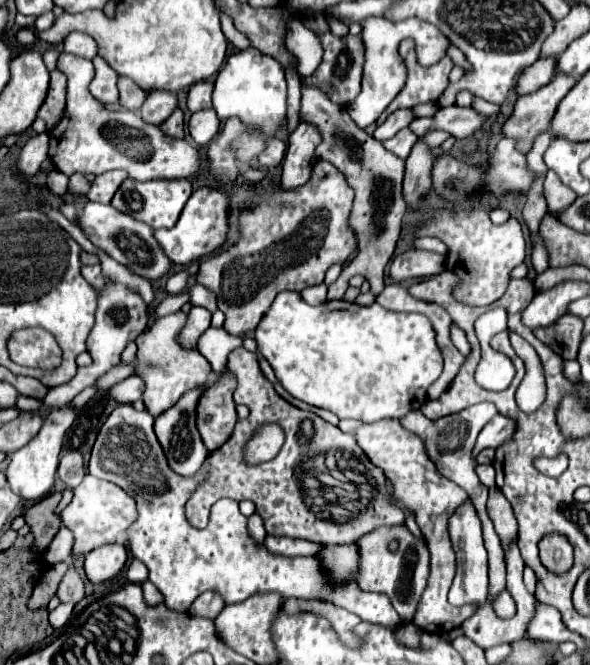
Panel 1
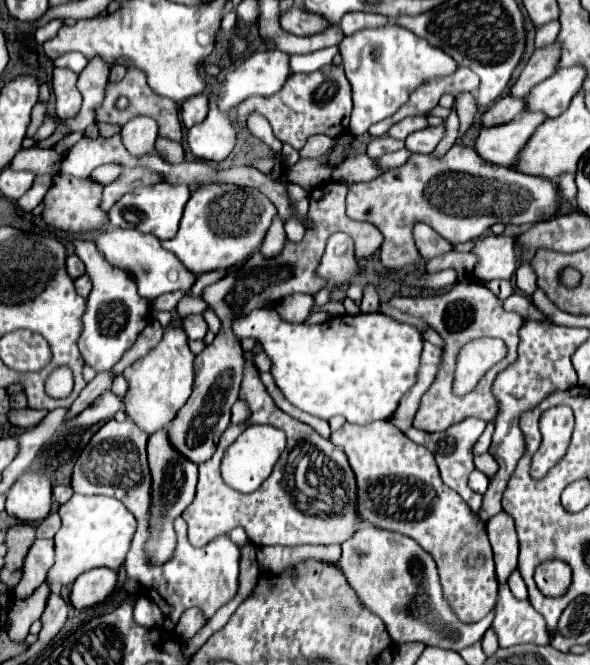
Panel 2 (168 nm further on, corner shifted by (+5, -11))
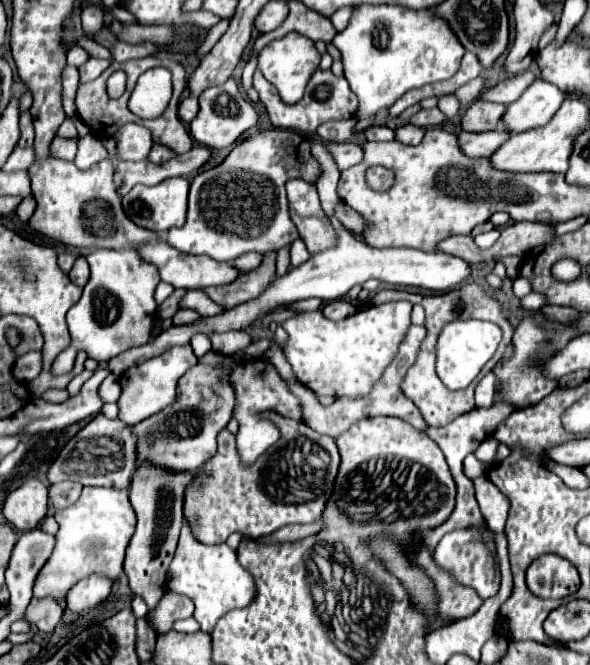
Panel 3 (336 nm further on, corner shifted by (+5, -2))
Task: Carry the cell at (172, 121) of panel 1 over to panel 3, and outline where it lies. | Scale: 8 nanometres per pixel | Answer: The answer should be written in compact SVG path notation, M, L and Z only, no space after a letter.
M153 145L151 155L149 155L149 159L153 163L163 163L163 161L173 159L173 157L177 157L177 153L173 149L169 149L169 147L163 147L163 145Z

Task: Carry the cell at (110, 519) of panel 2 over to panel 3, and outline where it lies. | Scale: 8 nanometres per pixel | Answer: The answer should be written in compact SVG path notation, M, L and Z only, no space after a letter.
M83 487L81 497L65 507L55 511L59 531L55 535L57 543L53 555L43 565L37 575L33 595L65 595L79 579L99 573L109 579L117 579L123 571L123 557L127 543L135 531L135 511L129 503L129 491L115 491L113 487Z

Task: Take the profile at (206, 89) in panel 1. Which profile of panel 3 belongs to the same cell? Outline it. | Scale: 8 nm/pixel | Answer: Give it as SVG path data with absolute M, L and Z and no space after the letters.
M187 95L181 103L179 103L179 119L189 123L199 111L199 99L195 95Z

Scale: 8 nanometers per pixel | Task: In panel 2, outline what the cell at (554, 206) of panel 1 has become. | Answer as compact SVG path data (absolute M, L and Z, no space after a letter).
M523 112L507 124L481 130L473 148L487 162L511 166L517 160L521 148L527 144L527 140L543 120L543 114Z

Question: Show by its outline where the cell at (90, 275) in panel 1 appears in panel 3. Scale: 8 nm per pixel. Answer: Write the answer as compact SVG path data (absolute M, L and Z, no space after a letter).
M79 257L79 259L75 261L73 269L69 271L69 277L71 277L71 281L73 281L75 285L85 287L85 283L89 281L89 265L87 265L85 257Z

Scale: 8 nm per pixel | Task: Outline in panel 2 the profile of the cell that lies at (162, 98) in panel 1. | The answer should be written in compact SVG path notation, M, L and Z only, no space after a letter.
M137 116L129 120L121 128L121 140L127 152L133 156L147 156L149 152L155 152L155 140L157 140L157 124L149 116Z

